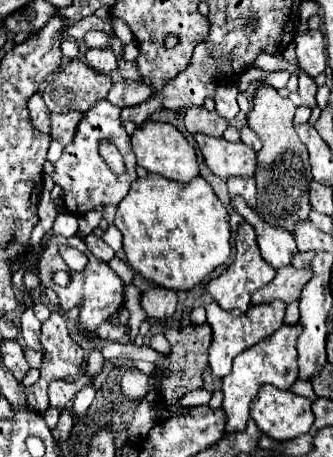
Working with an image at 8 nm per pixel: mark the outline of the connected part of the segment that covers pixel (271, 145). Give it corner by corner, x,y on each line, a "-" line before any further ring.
258,82
252,98
252,110
248,114
248,126
260,136
262,150
258,152
258,164
254,180
258,184
258,204
256,212
270,220
270,224
294,228
298,220
306,220
310,212
310,164
306,146
300,142
294,130
294,110
296,106
282,98
268,82

